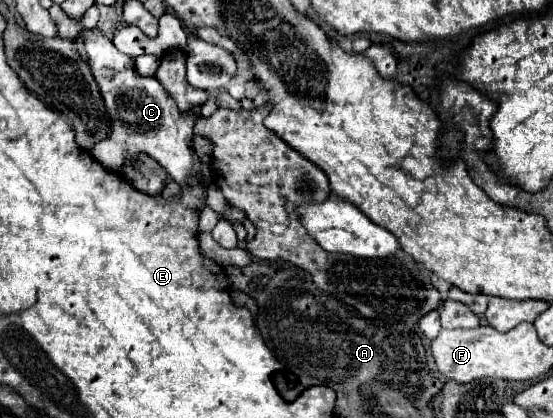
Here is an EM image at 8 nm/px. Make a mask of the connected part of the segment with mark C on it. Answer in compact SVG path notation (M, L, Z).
M84 30L82 32L82 38L84 38L84 46L86 46L86 54L88 54L88 62L90 62L90 68L92 68L92 74L94 78L98 80L98 86L100 86L100 92L102 92L102 98L106 102L106 108L108 108L108 116L112 120L112 134L110 138L102 140L100 144L96 144L92 148L92 156L108 170L114 170L118 172L124 164L124 160L128 158L134 158L138 152L146 152L150 156L154 156L166 170L168 174L182 186L188 184L188 178L192 174L198 176L200 184L208 186L212 182L212 170L210 164L204 164L200 158L194 152L194 134L192 134L192 124L194 124L194 118L196 118L196 112L194 116L190 114L184 114L184 112L178 112L176 110L176 104L170 100L170 96L166 96L166 90L156 82L156 78L140 78L136 76L136 68L134 68L134 62L132 58L124 56L122 52L118 52L118 48L114 46L112 40L108 40L106 36L102 36L98 30Z

